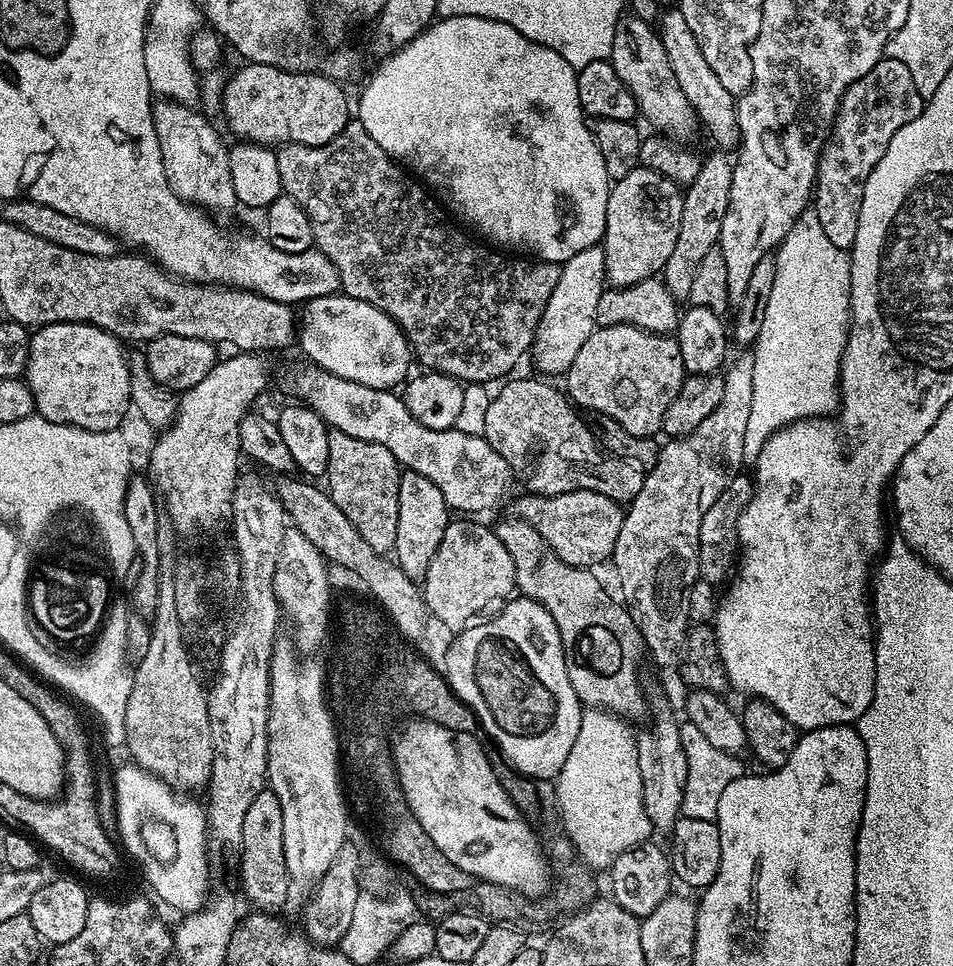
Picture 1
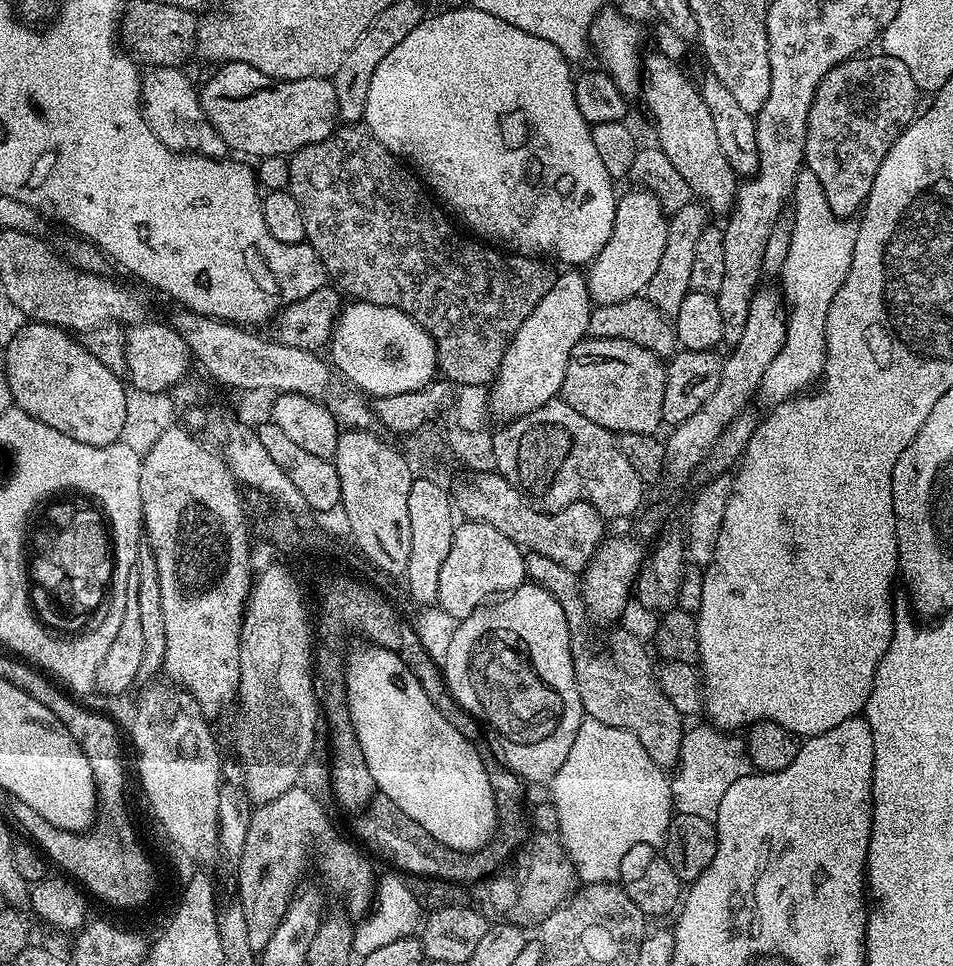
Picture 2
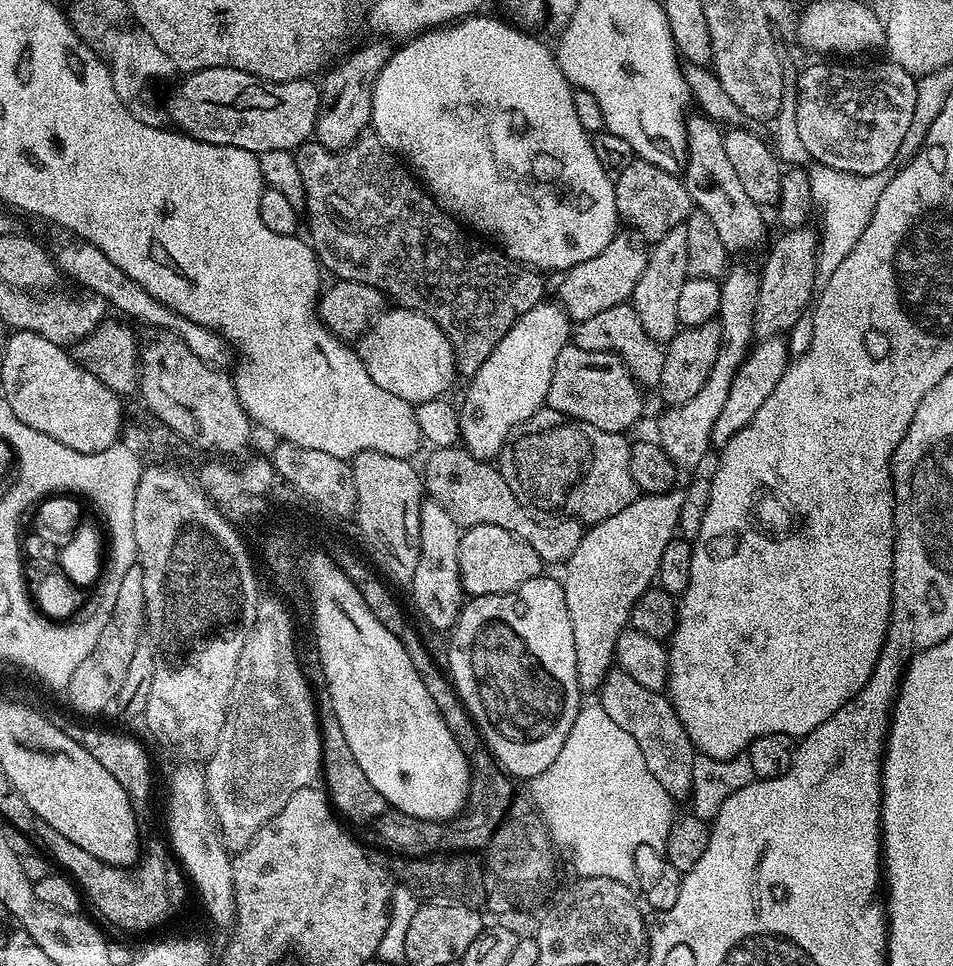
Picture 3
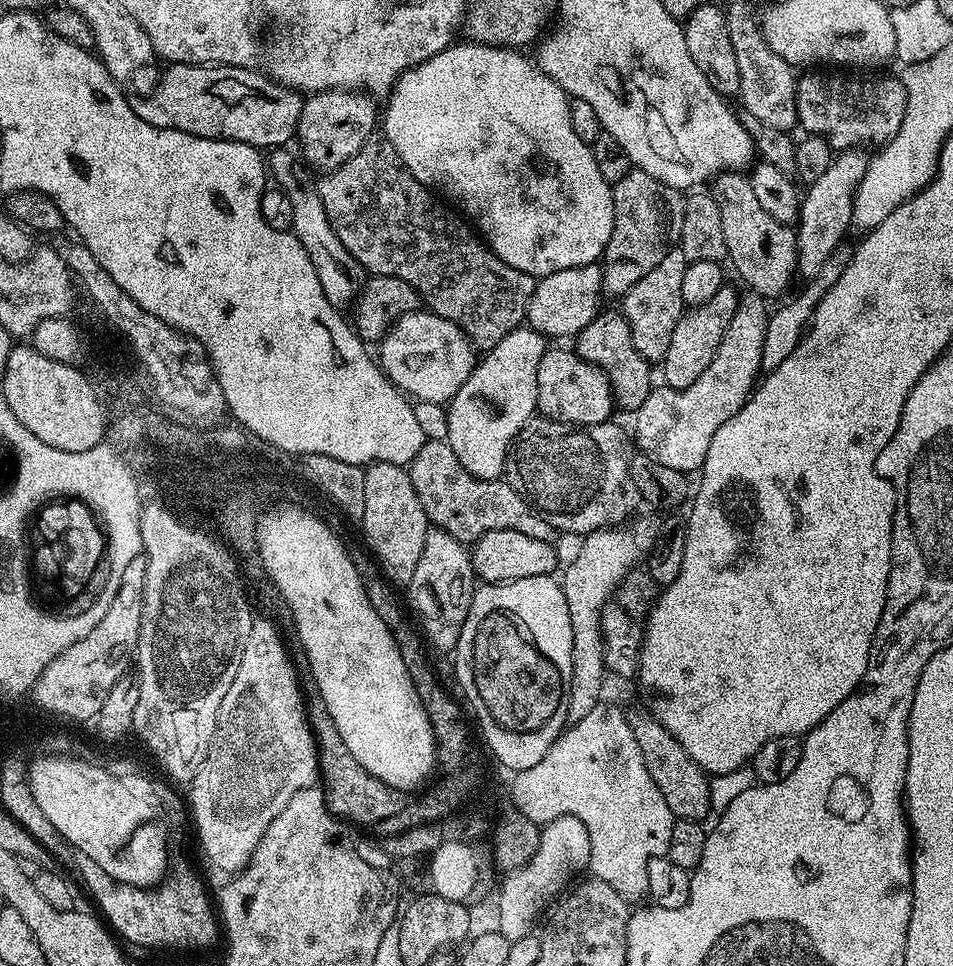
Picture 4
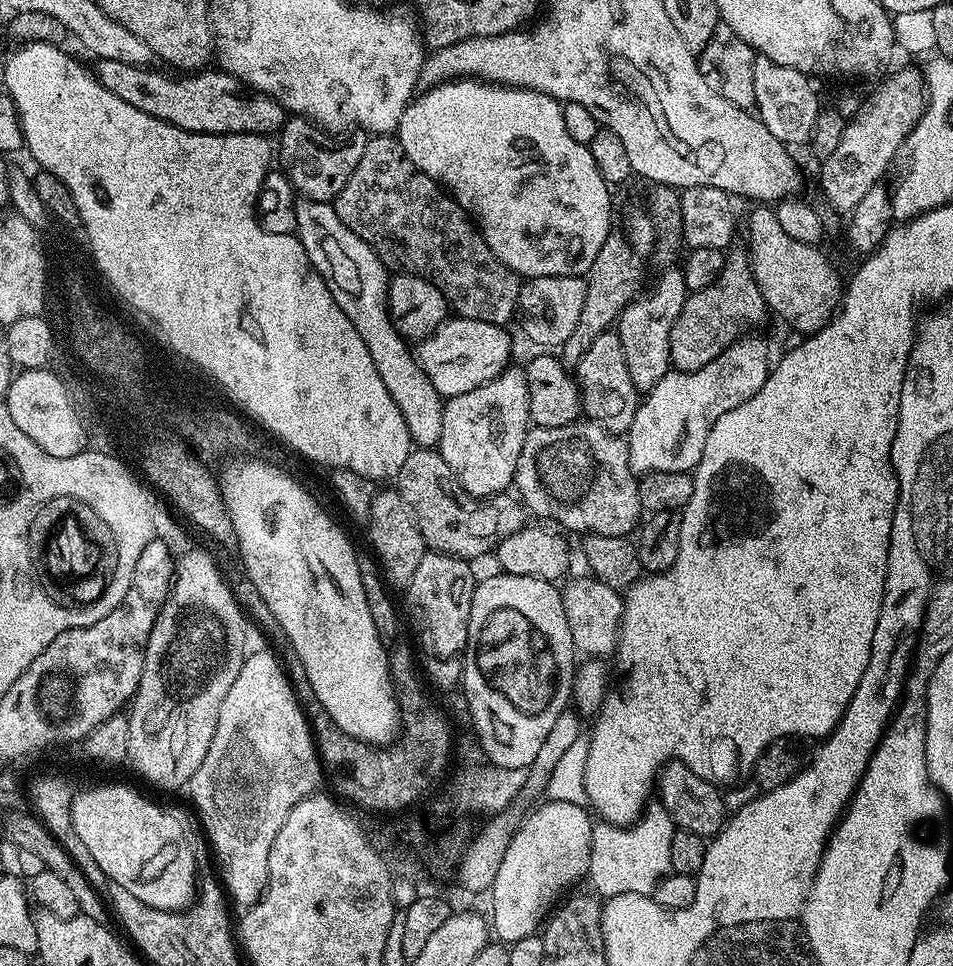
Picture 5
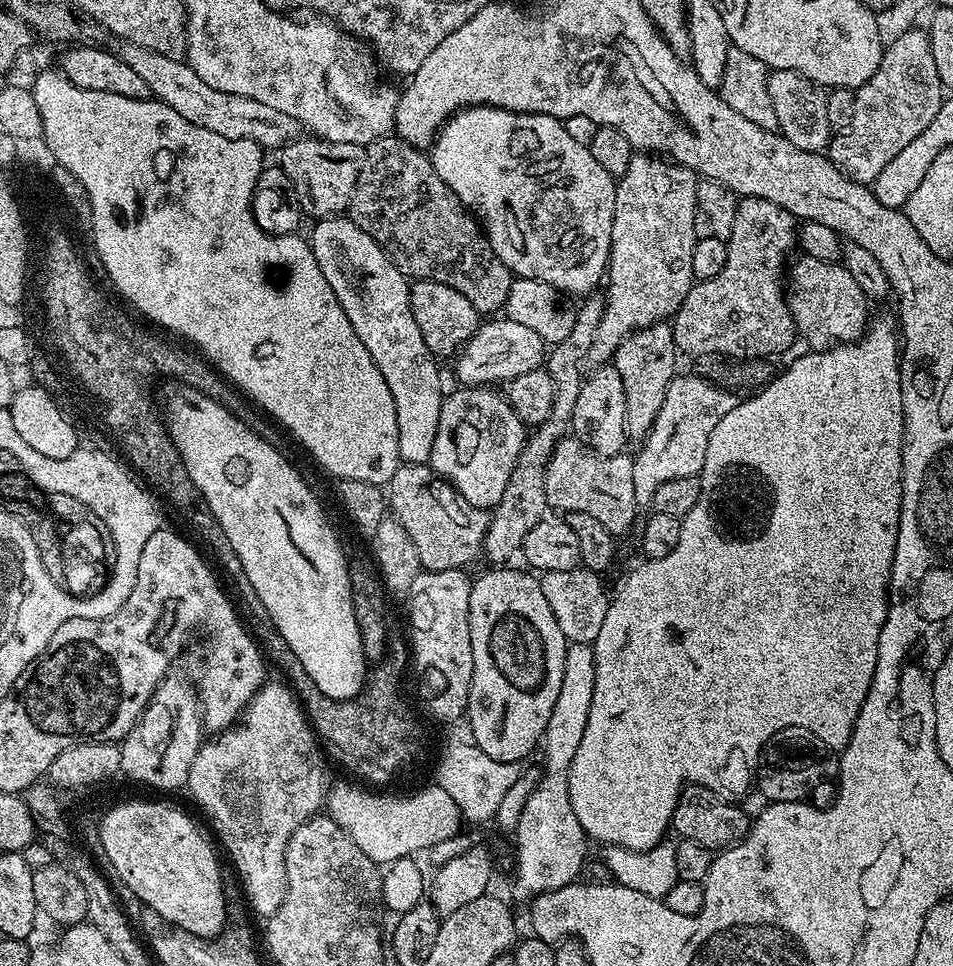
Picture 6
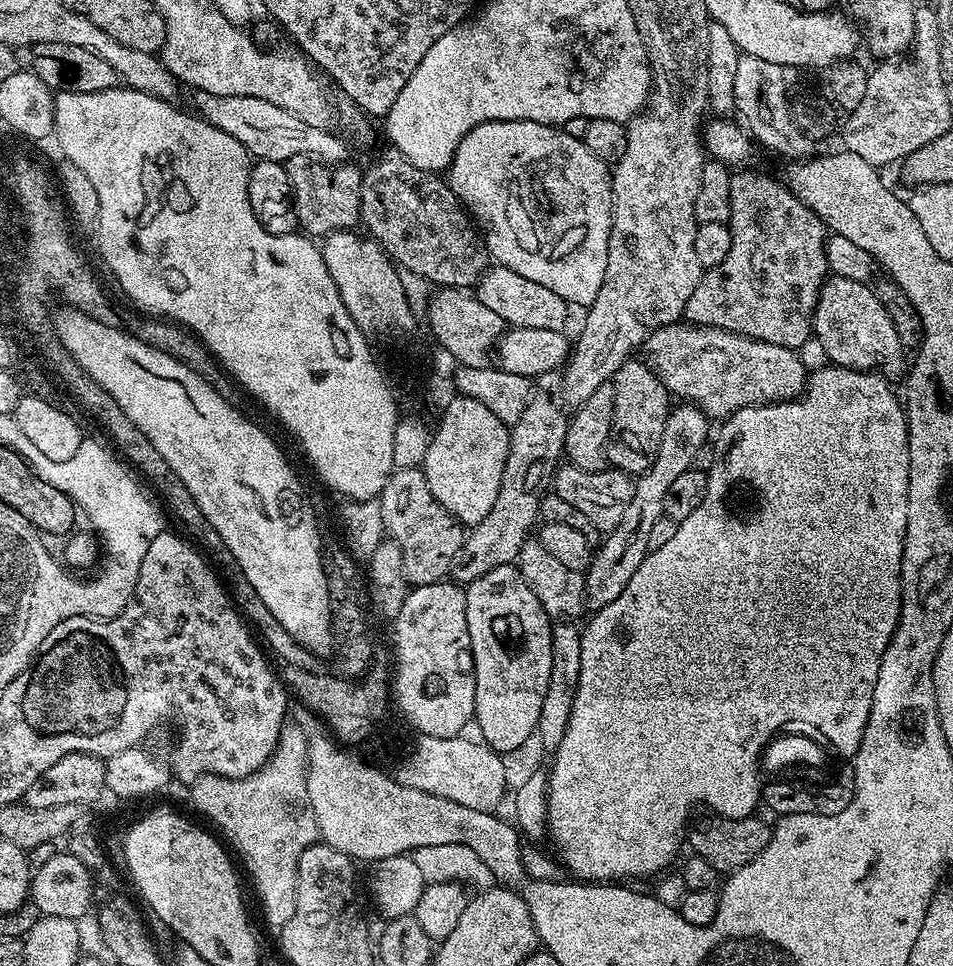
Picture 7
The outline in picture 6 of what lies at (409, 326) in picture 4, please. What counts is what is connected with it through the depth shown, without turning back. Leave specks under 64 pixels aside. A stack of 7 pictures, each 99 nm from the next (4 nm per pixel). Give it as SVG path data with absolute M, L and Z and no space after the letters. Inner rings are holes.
M492 318L489 322L481 323L476 332L465 342L463 348L455 353L456 376L459 383L464 386L496 386L501 382L507 382L518 378L518 374L527 374L530 370L541 367L546 360L546 345L544 339L534 330L522 326L518 322L507 318Z

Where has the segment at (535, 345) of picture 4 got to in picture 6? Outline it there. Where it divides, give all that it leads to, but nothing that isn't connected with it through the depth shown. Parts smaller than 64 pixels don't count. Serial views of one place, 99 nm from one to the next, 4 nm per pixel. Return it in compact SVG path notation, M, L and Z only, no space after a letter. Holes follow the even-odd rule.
M488 386L457 389L444 396L440 407L430 467L455 488L463 503L491 510L502 498L518 454L524 449L526 426L499 391Z

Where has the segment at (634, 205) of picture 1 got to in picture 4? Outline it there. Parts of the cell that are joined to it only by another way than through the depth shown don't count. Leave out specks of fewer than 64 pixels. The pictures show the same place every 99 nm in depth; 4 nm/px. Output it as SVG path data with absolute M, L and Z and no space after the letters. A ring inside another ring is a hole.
M599 263L546 274L537 279L536 289L528 303L527 327L540 332L546 338L574 338L601 311L600 300L602 301L602 268Z

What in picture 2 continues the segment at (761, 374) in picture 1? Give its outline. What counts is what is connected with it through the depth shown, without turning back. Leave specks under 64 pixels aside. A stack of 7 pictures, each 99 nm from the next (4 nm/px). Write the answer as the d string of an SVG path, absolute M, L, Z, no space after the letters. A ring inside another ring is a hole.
M802 170L796 179L796 188L792 191L792 200L796 212L792 217L792 237L790 238L790 254L786 254L786 262L778 273L778 280L784 283L783 295L786 297L787 312L786 338L784 345L770 366L766 366L766 374L760 383L759 395L775 406L787 400L793 394L803 393L811 389L824 374L824 355L826 354L826 314L830 310L830 302L834 294L846 282L846 274L850 274L850 262L854 258L854 242L857 225L851 219L835 216L826 202L826 194L822 190L822 182L812 172Z

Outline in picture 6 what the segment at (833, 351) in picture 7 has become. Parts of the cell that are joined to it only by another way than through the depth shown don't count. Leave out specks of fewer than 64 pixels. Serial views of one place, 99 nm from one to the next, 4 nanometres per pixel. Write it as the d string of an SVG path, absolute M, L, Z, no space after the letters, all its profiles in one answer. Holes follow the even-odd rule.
M803 254L797 255L791 261L786 272L786 295L788 309L794 318L797 333L809 342L812 350L823 350L833 342L853 343L864 335L870 323L870 315L868 316L870 301L868 296L862 290L862 286L858 286L858 282L854 282L854 277L850 274L850 270L846 270L843 263L822 262L818 258L810 258Z

